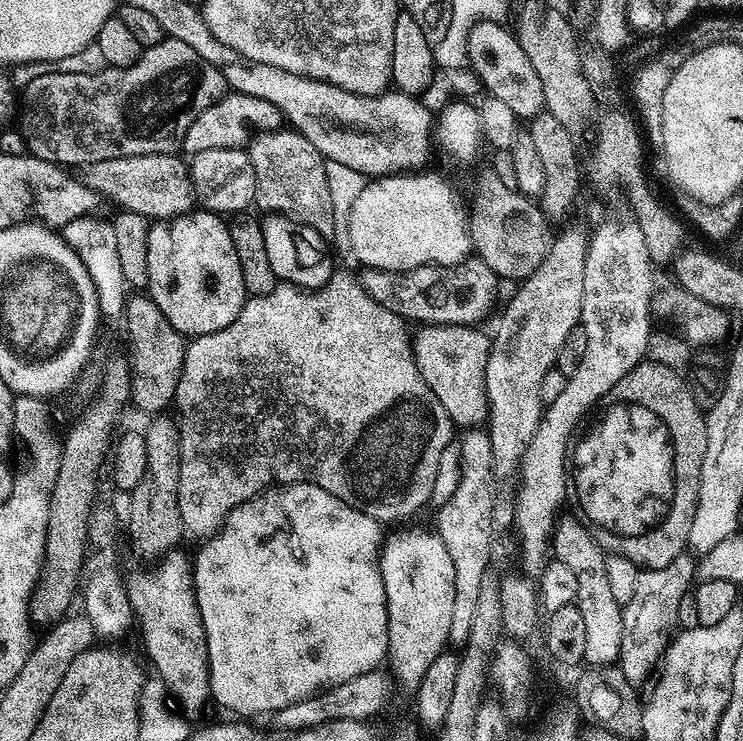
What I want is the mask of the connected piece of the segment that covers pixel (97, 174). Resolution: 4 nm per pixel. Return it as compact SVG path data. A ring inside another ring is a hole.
M142 154L141 156L119 156L102 162L83 165L79 169L78 179L85 184L97 197L113 200L117 209L134 214L147 216L149 221L159 222L170 220L173 216L183 216L193 211L194 197L192 194L192 180L188 177L188 164L180 161L176 154Z

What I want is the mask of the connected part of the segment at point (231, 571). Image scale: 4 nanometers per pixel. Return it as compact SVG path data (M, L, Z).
M313 484L273 486L242 502L242 506L230 510L220 531L201 543L204 545L201 546L200 553L194 556L192 570L198 610L202 614L202 626L206 630L211 699L215 703L217 700L226 711L233 712L236 715L233 717L236 718L252 718L248 716L256 716L259 712L271 714L286 706L294 706L294 702L316 696L319 692L327 692L342 682L350 682L350 678L358 678L358 674L375 672L385 663L388 654L388 607L378 563L382 547L380 528L381 521L354 510L346 502L334 498L334 494L326 494L326 490Z

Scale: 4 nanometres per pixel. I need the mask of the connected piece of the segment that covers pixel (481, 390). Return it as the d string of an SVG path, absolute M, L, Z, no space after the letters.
M430 324L415 333L412 344L426 386L434 390L434 398L442 402L442 410L446 410L449 420L460 430L479 429L488 418L486 362L490 340L478 329L462 324Z

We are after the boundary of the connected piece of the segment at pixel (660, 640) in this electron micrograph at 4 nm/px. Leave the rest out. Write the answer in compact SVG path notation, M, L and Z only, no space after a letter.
M685 554L674 558L670 566L637 571L634 594L622 608L622 646L618 661L622 674L626 674L634 686L640 686L652 671L652 675L657 671L677 631L678 604L682 596L693 587L696 576L697 561L691 558L691 555Z

